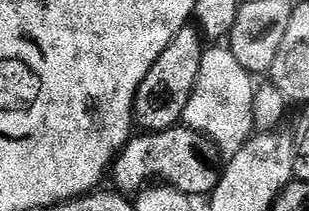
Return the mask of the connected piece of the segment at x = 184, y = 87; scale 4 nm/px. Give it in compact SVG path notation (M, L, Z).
M188 25L180 29L173 41L169 41L165 53L153 61L153 69L145 73L145 81L141 81L135 98L133 123L140 132L164 131L183 123L185 105L189 105L189 97L197 85L197 73L201 73L204 50L205 40L198 26Z

